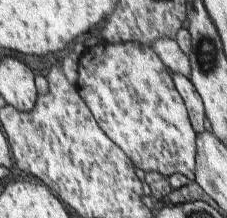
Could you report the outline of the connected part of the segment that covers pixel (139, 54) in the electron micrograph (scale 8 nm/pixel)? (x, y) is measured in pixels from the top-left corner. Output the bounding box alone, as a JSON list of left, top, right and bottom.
[78,41,198,182]

